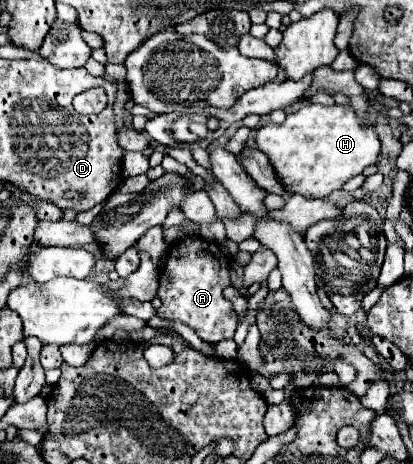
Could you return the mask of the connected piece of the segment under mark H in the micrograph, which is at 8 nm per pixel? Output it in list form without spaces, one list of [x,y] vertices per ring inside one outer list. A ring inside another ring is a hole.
[[[303,105],[299,111],[289,113],[283,125],[267,123],[255,131],[257,149],[269,155],[277,179],[285,183],[289,193],[299,193],[305,197],[325,199],[335,189],[363,173],[367,165],[377,163],[381,143],[375,133],[375,127],[361,127],[355,111],[347,105]]]

